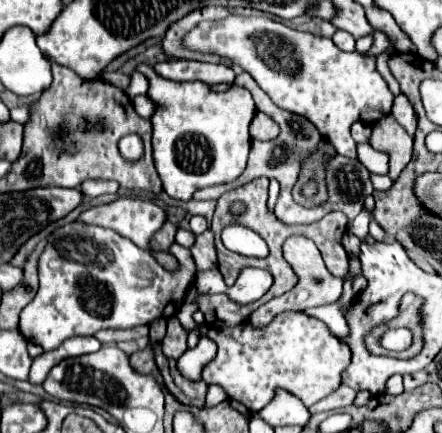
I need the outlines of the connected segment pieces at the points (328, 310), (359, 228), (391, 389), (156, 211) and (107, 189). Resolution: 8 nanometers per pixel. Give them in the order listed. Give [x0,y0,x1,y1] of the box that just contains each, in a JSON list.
[[304,279,354,337],[348,207,370,241],[385,374,403,395],[80,197,166,249],[80,179,118,197]]

